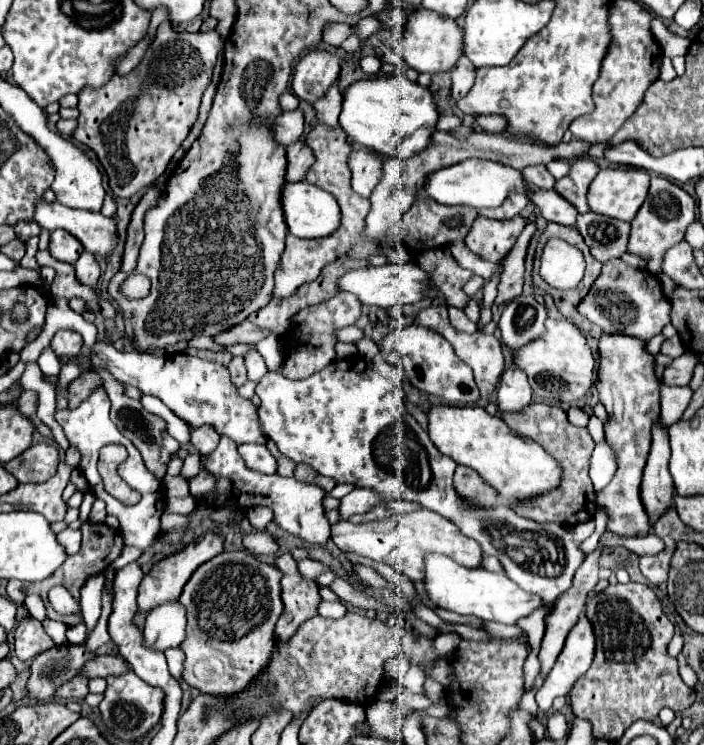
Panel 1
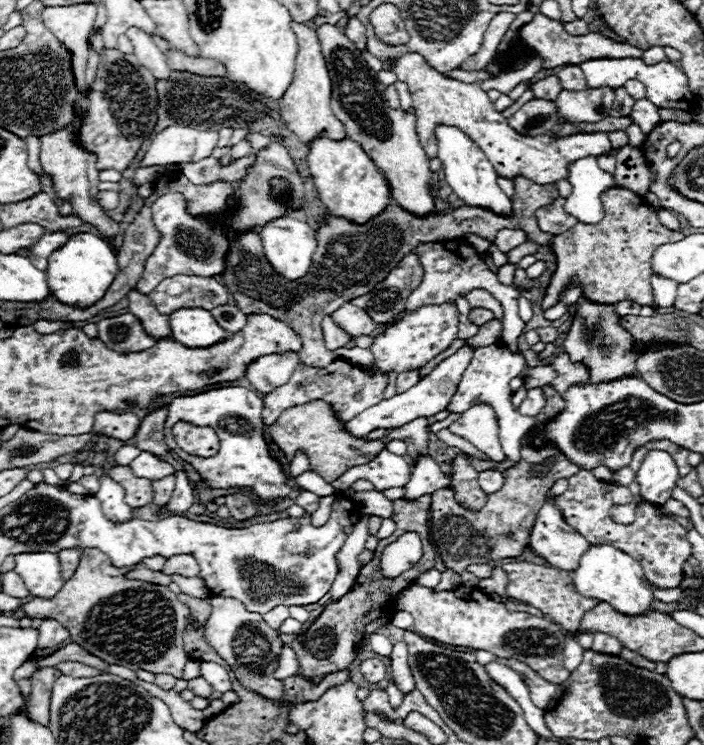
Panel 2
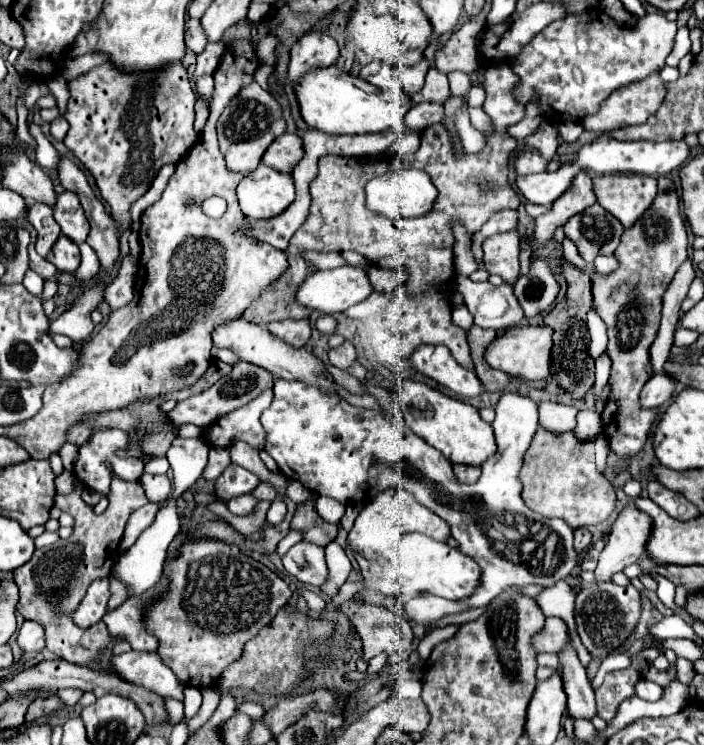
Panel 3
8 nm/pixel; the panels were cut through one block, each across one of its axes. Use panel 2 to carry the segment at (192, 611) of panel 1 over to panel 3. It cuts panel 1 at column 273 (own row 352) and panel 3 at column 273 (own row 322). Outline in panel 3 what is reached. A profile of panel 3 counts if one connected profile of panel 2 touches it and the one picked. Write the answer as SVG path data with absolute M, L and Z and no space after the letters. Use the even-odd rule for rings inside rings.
M216 540L182 544L178 558L166 566L166 574L170 576L170 592L164 594L162 600L154 604L154 608L148 608L146 630L158 638L158 654L162 656L164 664L174 670L184 686L194 688L212 688L220 680L222 672L242 656L244 644L254 638L260 628L268 626L276 612L292 596L288 584L270 568L264 568L262 562L242 554L242 550L236 546Z

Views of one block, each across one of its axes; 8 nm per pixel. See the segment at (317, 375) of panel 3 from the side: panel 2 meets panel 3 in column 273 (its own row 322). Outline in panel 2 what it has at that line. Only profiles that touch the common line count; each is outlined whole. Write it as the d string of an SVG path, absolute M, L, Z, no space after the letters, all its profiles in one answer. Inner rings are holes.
M346 302L344 306L340 306L340 308L338 308L336 312L332 312L330 316L332 316L332 320L334 320L340 328L344 328L344 332L348 332L348 336L352 336L352 338L368 336L368 334L376 328L376 324L372 322L372 318L370 318L364 310L352 306L350 302Z

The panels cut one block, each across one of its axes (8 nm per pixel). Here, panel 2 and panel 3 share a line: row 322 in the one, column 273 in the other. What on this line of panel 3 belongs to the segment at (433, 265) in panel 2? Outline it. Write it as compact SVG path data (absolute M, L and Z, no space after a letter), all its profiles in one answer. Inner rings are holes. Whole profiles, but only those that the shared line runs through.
M276 500L270 504L268 508L268 514L266 514L266 522L268 524L278 524L282 522L282 518L286 516L286 504L282 500Z

